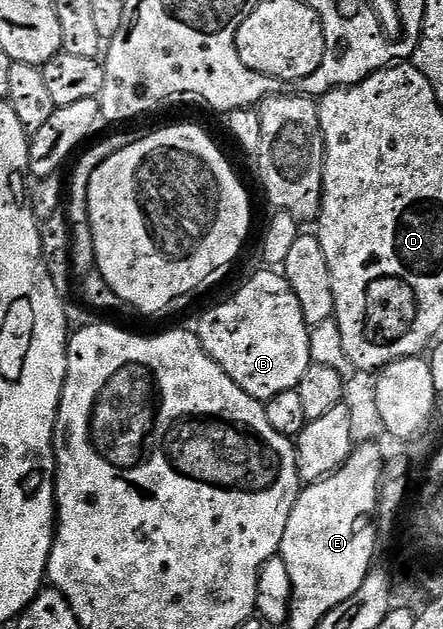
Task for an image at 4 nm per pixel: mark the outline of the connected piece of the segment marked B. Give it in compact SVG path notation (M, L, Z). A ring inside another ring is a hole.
M268 267L261 268L261 270L261 273L254 274L229 301L224 301L221 305L206 310L200 317L200 326L195 326L194 332L200 338L204 350L214 359L214 363L218 363L218 367L222 367L222 371L226 371L226 375L230 375L230 379L234 379L234 383L238 383L238 387L242 387L242 391L246 391L246 395L250 395L254 400L263 403L274 399L274 395L282 395L282 391L297 389L302 383L302 375L306 375L306 371L312 366L313 362L311 359L310 327L302 315L302 307L298 304L298 295L294 295L294 291L285 279L283 272L273 271Z

